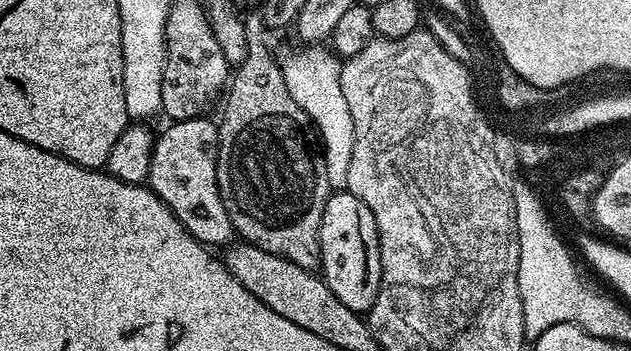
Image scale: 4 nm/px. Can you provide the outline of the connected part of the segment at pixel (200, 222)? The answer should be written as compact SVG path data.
M209 117L179 119L168 124L162 135L153 140L150 191L153 191L175 213L175 217L202 245L228 244L234 238L233 222L227 217L223 197L217 184L217 133L218 124Z

